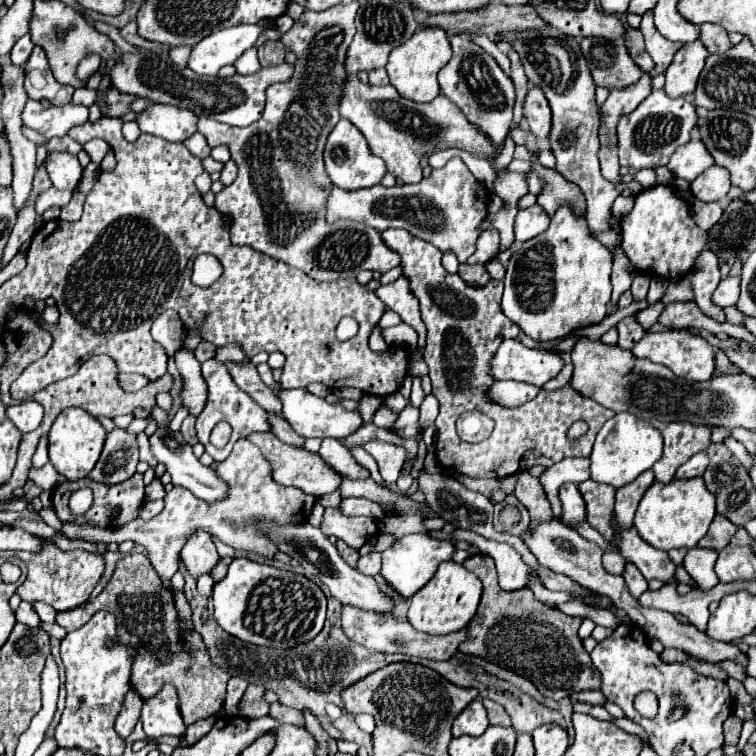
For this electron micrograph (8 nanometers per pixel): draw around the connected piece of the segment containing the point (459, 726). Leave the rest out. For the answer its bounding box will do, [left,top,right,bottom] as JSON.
[453,699,489,737]

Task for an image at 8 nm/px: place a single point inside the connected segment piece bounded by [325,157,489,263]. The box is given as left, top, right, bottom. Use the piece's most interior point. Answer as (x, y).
(445, 209)

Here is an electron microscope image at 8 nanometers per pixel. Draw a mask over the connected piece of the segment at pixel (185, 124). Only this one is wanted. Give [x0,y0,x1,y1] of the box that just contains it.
[137,105,197,141]

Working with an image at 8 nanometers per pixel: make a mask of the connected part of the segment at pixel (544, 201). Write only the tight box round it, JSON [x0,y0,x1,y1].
[531,163,585,215]

